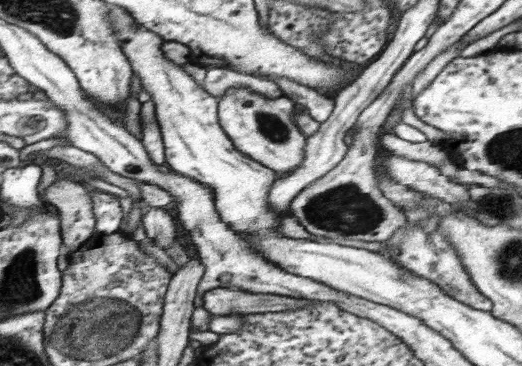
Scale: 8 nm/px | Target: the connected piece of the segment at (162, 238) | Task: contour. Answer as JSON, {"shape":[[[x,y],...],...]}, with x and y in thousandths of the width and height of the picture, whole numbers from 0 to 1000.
{"shape":[[[293,566],[276,587],[274,607],[282,642],[312,683],[339,661],[347,661],[347,642],[339,642],[339,601],[324,587],[312,566]]]}

